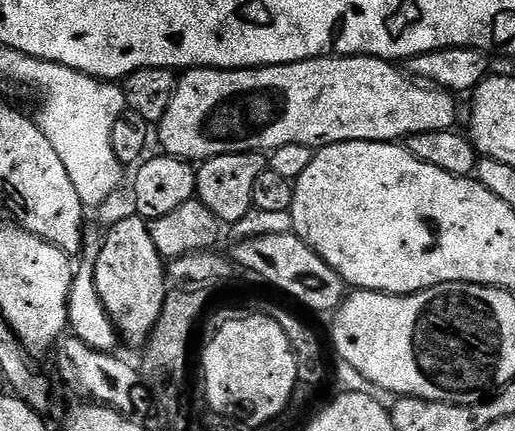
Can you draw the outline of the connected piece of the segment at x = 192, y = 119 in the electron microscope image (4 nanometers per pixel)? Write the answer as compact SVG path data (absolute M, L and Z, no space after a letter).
M340 56L338 58L320 58L302 60L292 64L270 64L264 68L188 68L179 76L179 85L173 94L173 102L165 112L165 118L157 125L159 144L168 156L188 162L202 162L214 156L237 154L238 152L262 152L270 154L273 149L290 144L304 144L318 149L329 144L344 144L354 140L373 140L376 142L399 142L413 134L425 134L429 130L452 130L456 127L455 119L459 108L455 105L456 97L452 93L422 82L416 82L408 76L402 67L390 60L381 60L377 56Z

